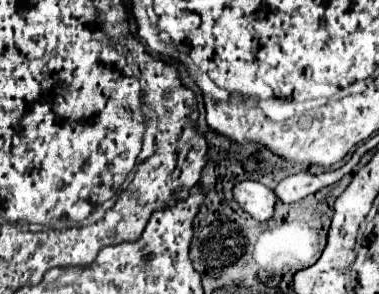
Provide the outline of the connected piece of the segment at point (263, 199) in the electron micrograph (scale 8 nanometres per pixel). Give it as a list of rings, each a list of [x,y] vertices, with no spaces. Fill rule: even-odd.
[[[245,180],[245,182],[237,182],[231,192],[233,192],[233,200],[239,204],[239,208],[249,212],[251,218],[269,220],[273,216],[275,194],[267,186],[253,182],[253,180]]]

